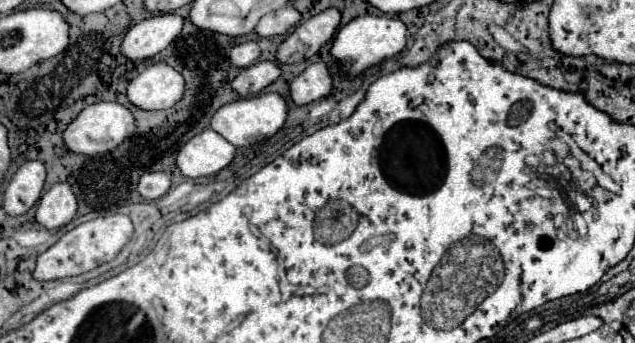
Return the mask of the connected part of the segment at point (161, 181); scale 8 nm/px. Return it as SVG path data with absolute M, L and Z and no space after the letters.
M144 173L138 183L138 193L148 201L160 199L168 189L170 189L168 173Z

